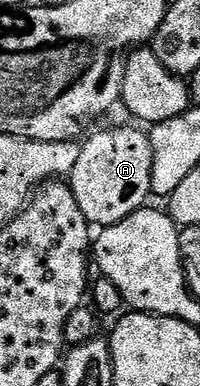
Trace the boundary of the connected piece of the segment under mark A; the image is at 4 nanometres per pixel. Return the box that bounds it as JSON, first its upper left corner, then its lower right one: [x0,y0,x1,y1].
[70,129,152,226]

